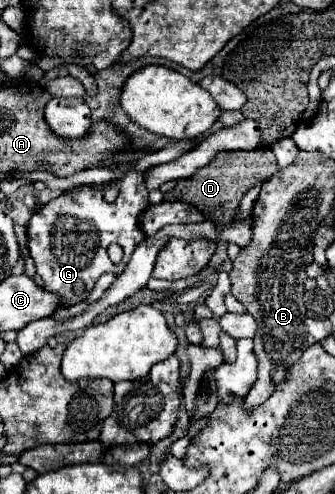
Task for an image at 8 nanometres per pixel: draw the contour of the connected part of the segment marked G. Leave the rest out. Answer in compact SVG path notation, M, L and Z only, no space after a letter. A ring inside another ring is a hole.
M129 171L123 179L113 183L121 189L113 203L107 203L99 189L85 185L73 193L63 193L61 197L49 201L29 221L27 247L35 261L37 275L45 281L45 289L57 293L65 305L85 301L103 273L121 275L135 247L145 241L145 233L139 227L139 215L149 205L143 173ZM111 243L117 243L125 249L121 265L113 265L107 257L107 247Z

